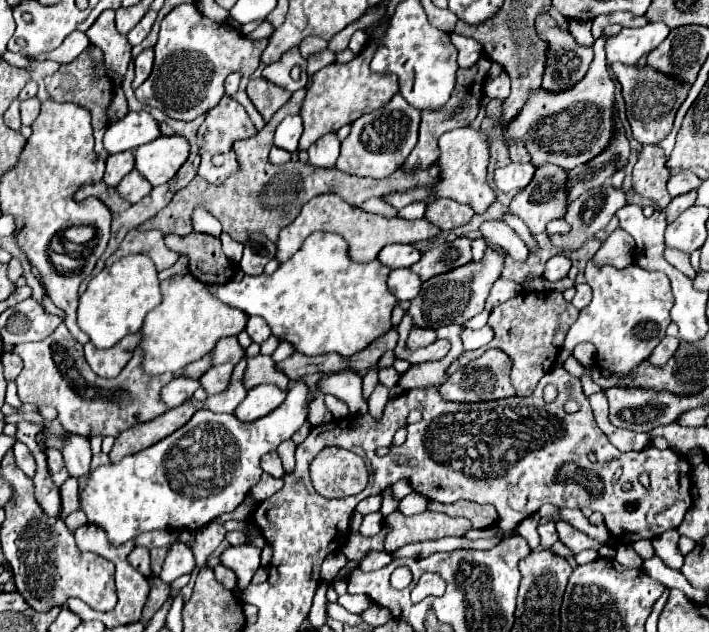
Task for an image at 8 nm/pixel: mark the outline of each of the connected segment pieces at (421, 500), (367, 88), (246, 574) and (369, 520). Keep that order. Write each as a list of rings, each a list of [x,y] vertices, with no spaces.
[[[412,492],[401,500],[397,510],[403,512],[405,516],[413,516],[413,514],[425,512],[427,504],[429,504],[429,500],[426,497],[417,492]]]
[[[389,20],[379,24],[375,30],[371,30],[367,46],[351,62],[347,62],[347,64],[333,62],[333,64],[323,66],[319,72],[315,72],[313,84],[307,90],[305,102],[299,112],[303,118],[303,126],[305,126],[305,132],[299,142],[301,150],[307,150],[321,136],[337,132],[341,126],[355,122],[361,114],[373,112],[373,110],[385,106],[399,92],[397,78],[393,74],[375,74],[369,70],[369,62],[383,38],[383,32],[387,32],[387,26],[389,26]]]
[[[241,544],[241,546],[229,546],[221,554],[221,564],[231,568],[237,576],[237,586],[239,590],[245,590],[253,578],[253,574],[259,568],[259,554],[261,550],[251,546],[251,544]]]
[[[373,512],[373,514],[367,514],[363,518],[363,524],[361,524],[361,534],[363,536],[375,536],[379,534],[383,528],[383,514],[381,512]]]

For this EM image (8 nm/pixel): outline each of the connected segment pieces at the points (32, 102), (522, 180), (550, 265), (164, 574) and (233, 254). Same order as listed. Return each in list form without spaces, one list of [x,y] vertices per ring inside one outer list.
[[[29,98],[21,102],[21,122],[23,126],[31,126],[35,122],[35,118],[39,116],[39,98]]]
[[[509,164],[505,168],[497,168],[493,180],[501,192],[511,192],[511,190],[523,190],[533,176],[535,176],[533,164]]]
[[[557,254],[557,256],[553,256],[553,258],[547,260],[543,278],[547,278],[549,282],[557,282],[557,280],[561,280],[561,278],[567,276],[569,268],[571,268],[571,260],[565,254]]]
[[[175,542],[169,546],[169,552],[167,552],[167,558],[163,562],[163,570],[161,570],[159,578],[163,582],[171,584],[179,576],[191,574],[193,568],[195,568],[195,558],[193,558],[191,548],[183,542]]]
[[[221,234],[221,242],[223,242],[223,252],[227,258],[231,258],[231,262],[239,264],[239,258],[243,254],[243,244],[235,242],[229,234]]]

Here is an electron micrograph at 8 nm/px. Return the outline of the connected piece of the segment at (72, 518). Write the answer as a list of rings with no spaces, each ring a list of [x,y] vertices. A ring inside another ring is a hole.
[[[75,510],[75,512],[71,512],[71,514],[65,518],[65,524],[67,524],[67,528],[69,528],[71,532],[75,532],[79,526],[87,524],[87,516],[83,514],[83,510]]]

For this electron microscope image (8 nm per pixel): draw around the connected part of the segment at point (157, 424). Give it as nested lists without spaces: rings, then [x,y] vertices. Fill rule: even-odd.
[[[185,402],[177,408],[171,408],[167,410],[165,414],[161,414],[159,418],[155,420],[149,420],[149,422],[143,422],[139,426],[133,426],[129,428],[127,432],[123,432],[111,452],[109,452],[109,458],[111,462],[119,462],[121,458],[125,458],[127,454],[135,454],[135,452],[141,452],[153,444],[157,444],[159,440],[163,440],[165,436],[173,434],[175,430],[179,430],[183,424],[189,422],[189,418],[195,414],[195,406],[191,406],[191,402]]]

